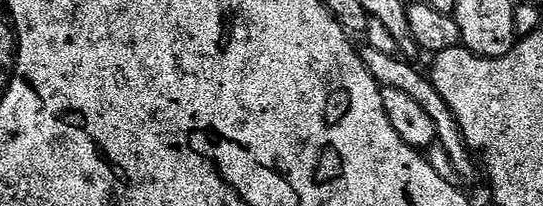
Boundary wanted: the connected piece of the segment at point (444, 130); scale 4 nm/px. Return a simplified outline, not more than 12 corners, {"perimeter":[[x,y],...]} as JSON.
{"perimeter":[[370,44],[359,50],[376,84],[403,91],[434,119],[439,148],[464,177],[474,154],[431,76]]}

